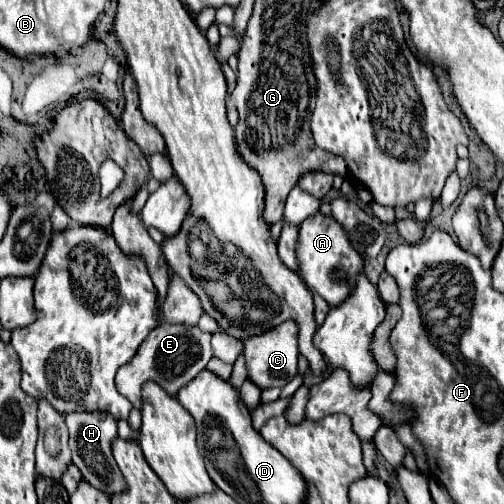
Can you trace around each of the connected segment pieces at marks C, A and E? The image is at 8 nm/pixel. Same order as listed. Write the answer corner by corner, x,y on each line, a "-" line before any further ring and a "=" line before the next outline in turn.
288,320
264,334
248,338
244,342
244,358
248,366
248,378
252,382
256,382
260,388
284,388
298,372
298,326
=
314,214
306,218
298,228
296,244
298,274
310,292
320,294
330,306
338,306
352,292
356,274
362,270
362,256
348,242
348,234
332,216
=
162,320
148,334
148,338
142,342
140,350
136,352
136,356
118,370
116,388
118,388
118,392
122,396
126,396
132,402
134,408
140,410
142,406
141,389
146,380
152,380
152,382
160,384
166,392
176,396
182,386
186,386
190,380
196,378
196,374
200,370
206,368
210,358
212,358
210,334
204,334
198,328
190,330
190,328
182,326
182,324
170,324
170,322

